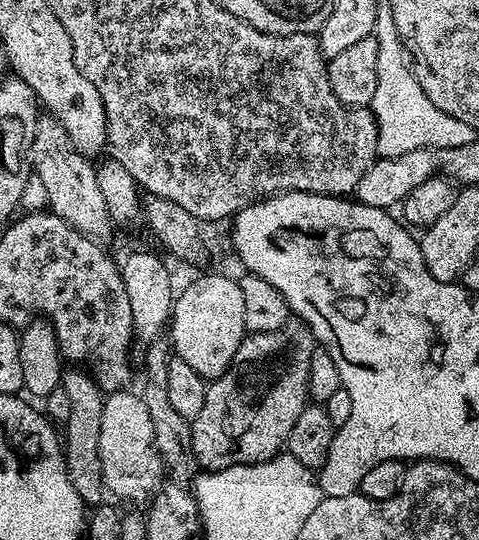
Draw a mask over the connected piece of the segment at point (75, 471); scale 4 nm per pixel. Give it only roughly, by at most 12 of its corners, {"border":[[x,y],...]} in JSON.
{"border":[[66,369],[67,476],[86,507],[106,493],[99,454],[106,395],[93,375]]}

